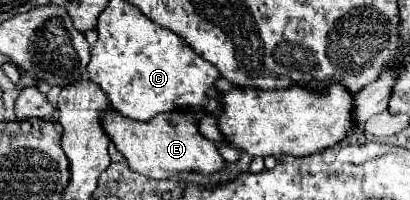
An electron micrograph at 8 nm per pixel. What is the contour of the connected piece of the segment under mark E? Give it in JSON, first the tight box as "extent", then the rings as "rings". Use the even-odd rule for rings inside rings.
{"extent":[103,110,227,180],"rings":[[[107,110],[103,116],[103,128],[117,150],[127,158],[131,170],[153,180],[167,180],[187,172],[211,176],[227,166],[217,150],[217,144],[199,134],[197,120],[191,114],[171,112],[157,114],[151,122],[135,122],[117,110]]]}

